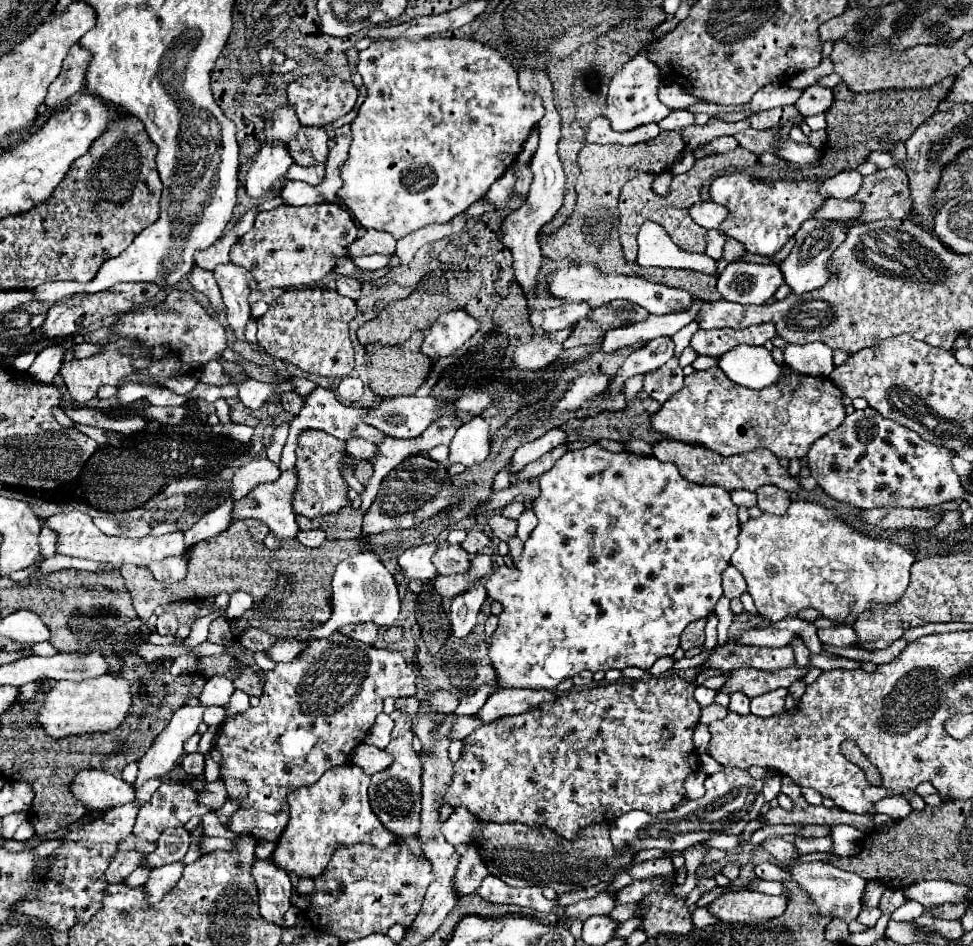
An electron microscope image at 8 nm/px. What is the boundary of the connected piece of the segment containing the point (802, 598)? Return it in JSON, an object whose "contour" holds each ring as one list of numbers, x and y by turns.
{"contour":[[793,501,781,517,763,513,757,519,745,521,741,525,737,545,737,551,731,555,731,565,735,565,745,577,747,591,759,613,771,621,779,621,797,615,801,609,813,607,823,617,851,627,855,619,871,607,871,603,891,605,905,593,909,585,909,569,915,561,905,547,885,539,871,539,841,521,835,509,827,509,811,501]]}

